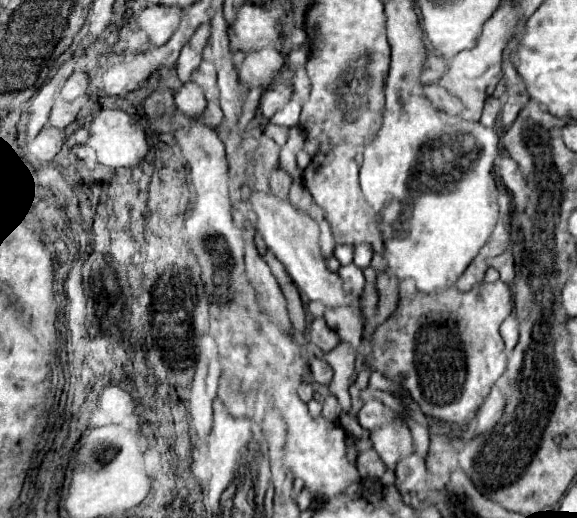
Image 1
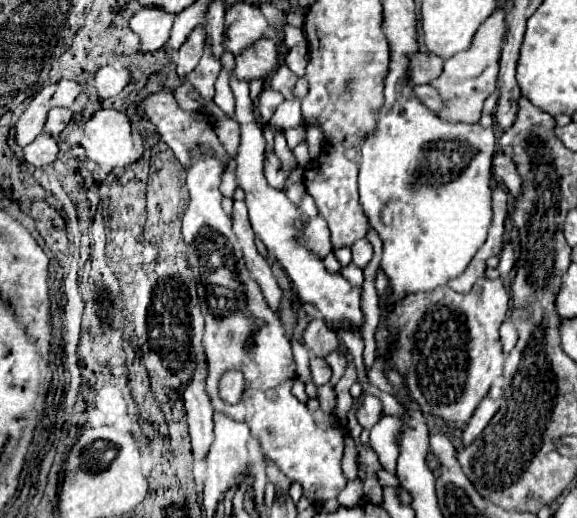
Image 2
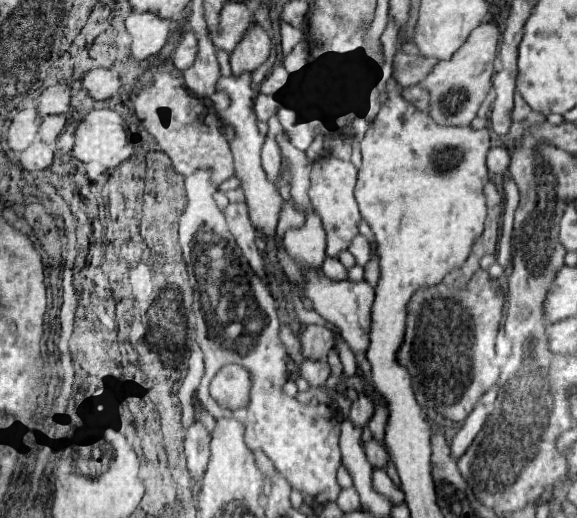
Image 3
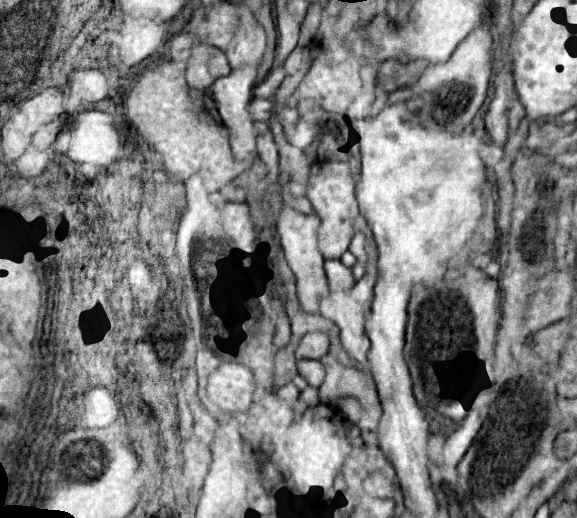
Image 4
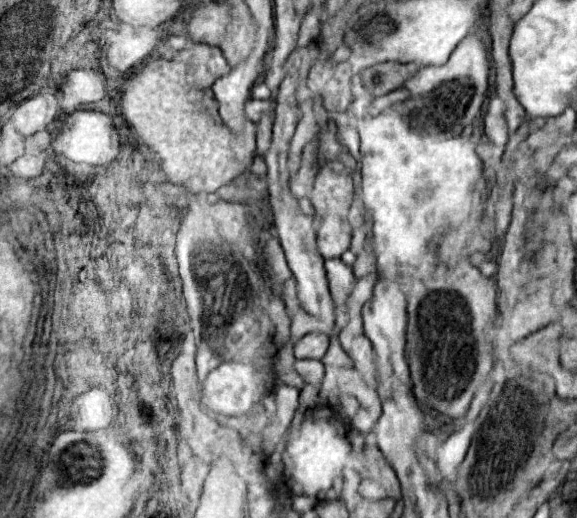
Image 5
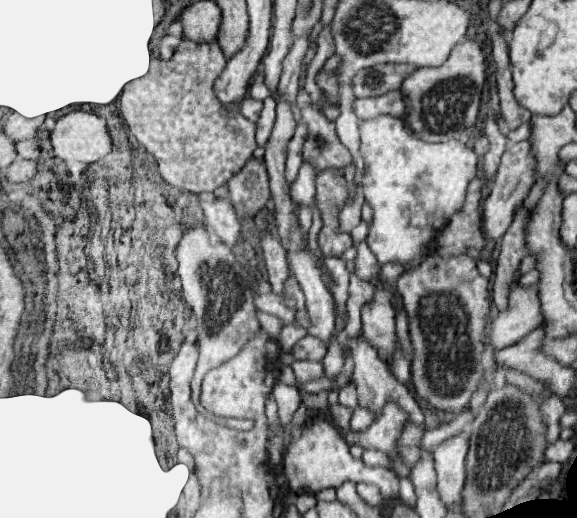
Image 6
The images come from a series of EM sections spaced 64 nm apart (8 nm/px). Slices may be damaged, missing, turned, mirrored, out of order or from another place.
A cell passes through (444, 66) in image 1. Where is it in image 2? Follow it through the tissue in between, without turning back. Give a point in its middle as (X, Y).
(425, 68)

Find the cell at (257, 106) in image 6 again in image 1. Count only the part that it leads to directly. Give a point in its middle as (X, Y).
(278, 97)

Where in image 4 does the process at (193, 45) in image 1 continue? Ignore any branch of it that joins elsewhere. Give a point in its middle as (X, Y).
(181, 49)

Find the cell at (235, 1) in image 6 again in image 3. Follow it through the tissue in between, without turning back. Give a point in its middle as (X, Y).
(255, 51)

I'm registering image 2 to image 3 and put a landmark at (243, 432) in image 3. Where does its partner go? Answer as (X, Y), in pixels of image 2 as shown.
(243, 432)

